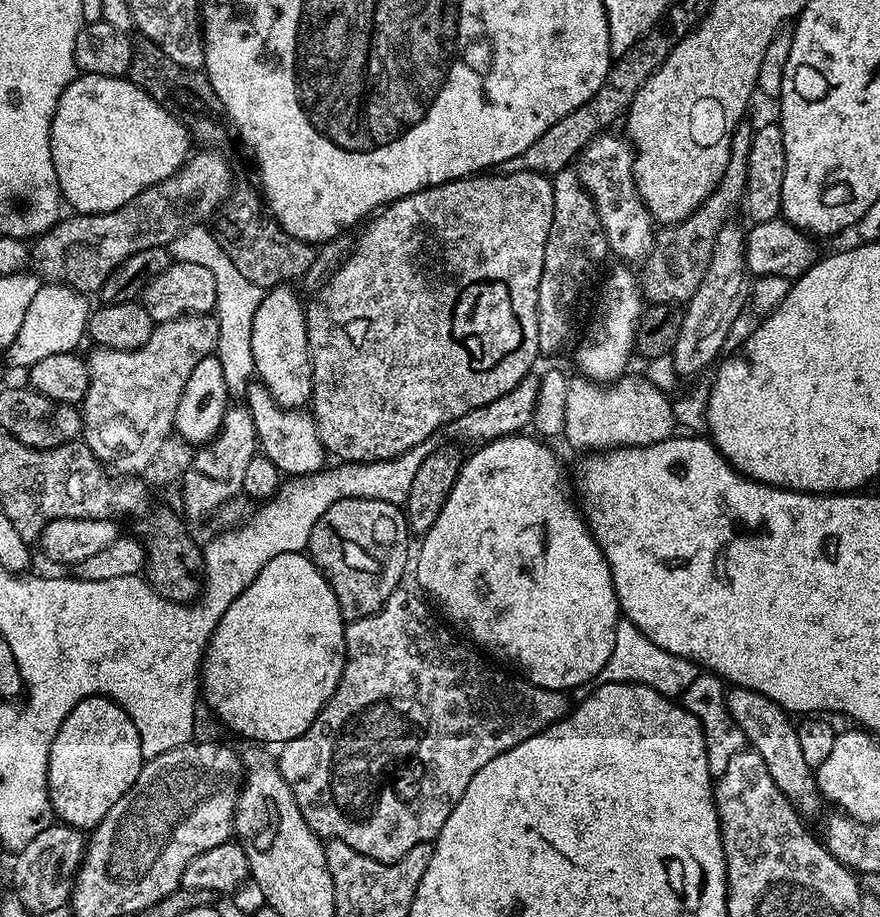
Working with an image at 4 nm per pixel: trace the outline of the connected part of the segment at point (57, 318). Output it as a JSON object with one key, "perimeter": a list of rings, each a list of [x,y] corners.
{"perimeter":[[[41,283],[38,294],[30,302],[30,310],[26,310],[26,319],[22,321],[22,330],[10,342],[6,350],[8,360],[16,368],[27,370],[34,362],[42,362],[42,358],[50,358],[50,354],[66,354],[79,349],[80,339],[85,339],[88,331],[89,313],[68,312],[68,294],[70,288],[62,283]]]}

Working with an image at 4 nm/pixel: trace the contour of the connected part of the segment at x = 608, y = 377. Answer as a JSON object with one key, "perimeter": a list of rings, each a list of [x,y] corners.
{"perimeter":[[[620,266],[608,276],[604,284],[604,313],[600,325],[588,336],[588,341],[576,352],[576,364],[581,377],[593,381],[615,382],[629,371],[628,359],[634,356],[636,329],[646,307],[642,299],[641,285],[632,277],[631,267]]]}

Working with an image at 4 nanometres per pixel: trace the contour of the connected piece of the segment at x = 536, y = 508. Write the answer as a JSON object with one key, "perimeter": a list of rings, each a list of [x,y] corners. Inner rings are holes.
{"perimeter":[[[528,435],[503,436],[497,440],[481,443],[477,447],[480,449],[473,456],[469,455],[465,459],[458,478],[450,490],[450,498],[446,506],[442,506],[442,514],[438,514],[438,522],[434,522],[434,526],[430,526],[430,530],[423,533],[421,540],[424,541],[420,544],[420,553],[417,556],[415,553],[414,556],[414,572],[416,568],[417,582],[448,611],[449,618],[457,620],[468,631],[467,639],[473,645],[481,644],[485,648],[483,649],[485,653],[493,652],[500,660],[516,660],[515,671],[532,684],[543,688],[571,690],[579,684],[591,682],[606,666],[607,659],[614,650],[615,628],[622,619],[622,613],[620,603],[616,600],[610,566],[598,542],[593,538],[591,530],[588,529],[587,520],[578,511],[573,497],[571,500],[567,490],[564,489],[564,472],[560,469],[559,458],[544,445],[547,443],[543,439]]]}

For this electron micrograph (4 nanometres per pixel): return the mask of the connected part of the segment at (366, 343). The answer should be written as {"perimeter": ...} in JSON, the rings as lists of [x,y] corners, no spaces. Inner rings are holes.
{"perimeter":[[[503,170],[493,171],[491,174],[473,174],[471,176],[462,176],[458,180],[447,180],[444,184],[435,184],[432,188],[423,188],[409,196],[403,196],[400,200],[396,200],[377,211],[375,215],[367,221],[368,225],[364,228],[364,233],[360,236],[360,241],[355,241],[354,247],[344,258],[344,263],[333,272],[332,277],[315,293],[316,296],[312,301],[306,304],[306,319],[308,321],[308,349],[312,355],[312,399],[310,401],[310,411],[314,419],[316,419],[316,429],[318,430],[318,438],[322,442],[325,453],[329,457],[337,456],[337,461],[351,462],[353,464],[371,464],[374,460],[394,460],[397,456],[408,452],[414,446],[418,446],[423,440],[431,440],[439,433],[447,424],[451,424],[454,420],[460,420],[462,414],[466,414],[470,410],[474,410],[478,406],[486,406],[490,402],[494,402],[494,398],[502,398],[510,390],[514,390],[514,386],[518,386],[518,382],[522,382],[524,376],[529,375],[533,371],[532,363],[541,355],[538,342],[538,284],[542,279],[542,266],[546,258],[546,238],[550,238],[550,222],[554,222],[554,190],[549,177],[543,176],[540,172],[510,172]],[[476,268],[484,268],[486,276],[476,276]],[[464,276],[476,276],[476,280],[468,280],[468,284],[464,284]],[[470,292],[490,292],[490,296],[505,296],[508,294],[508,314],[500,312],[496,306],[504,306],[506,300],[488,300],[490,306],[494,310],[490,310],[490,314],[472,314],[474,310],[470,310],[468,314],[468,294]]]}

